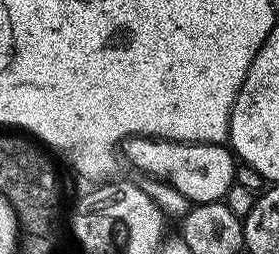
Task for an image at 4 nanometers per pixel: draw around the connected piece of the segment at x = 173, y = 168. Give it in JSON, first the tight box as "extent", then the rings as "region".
{"extent":[121,137,237,205],"region":[[[129,137],[123,142],[121,146],[121,152],[123,157],[136,169],[139,173],[144,173],[145,176],[151,177],[147,179],[154,179],[159,183],[166,183],[171,186],[172,189],[176,189],[188,203],[194,203],[197,205],[204,205],[205,203],[213,203],[214,201],[223,201],[226,198],[229,187],[235,184],[235,167],[237,164],[237,158],[230,148],[226,144],[222,145],[210,145],[209,143],[201,143],[200,141],[164,141],[162,137]]]}

